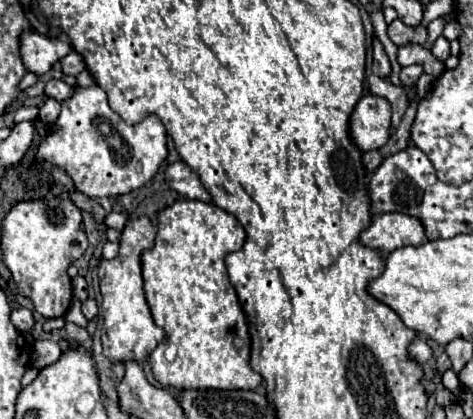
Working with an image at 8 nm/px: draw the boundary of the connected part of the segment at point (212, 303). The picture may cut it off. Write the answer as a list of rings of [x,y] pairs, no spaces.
[[[183,200],[161,210],[157,224],[157,238],[153,250],[143,252],[143,282],[147,304],[153,320],[165,330],[165,342],[161,342],[151,354],[149,364],[155,380],[163,388],[205,388],[205,390],[255,390],[261,384],[261,376],[249,366],[251,358],[251,334],[249,320],[241,308],[237,292],[227,278],[225,256],[237,252],[245,244],[245,230],[237,218],[213,202]]]

